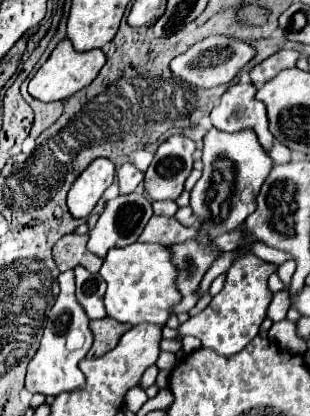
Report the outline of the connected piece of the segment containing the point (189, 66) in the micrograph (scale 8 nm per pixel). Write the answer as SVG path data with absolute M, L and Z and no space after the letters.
M212 35L200 43L196 43L194 47L190 47L186 53L178 55L176 59L172 59L170 63L170 71L174 77L184 79L186 83L194 85L194 87L216 87L222 83L228 83L236 77L236 73L254 57L254 49L250 47L250 43L244 43L240 39L230 39L224 35Z

